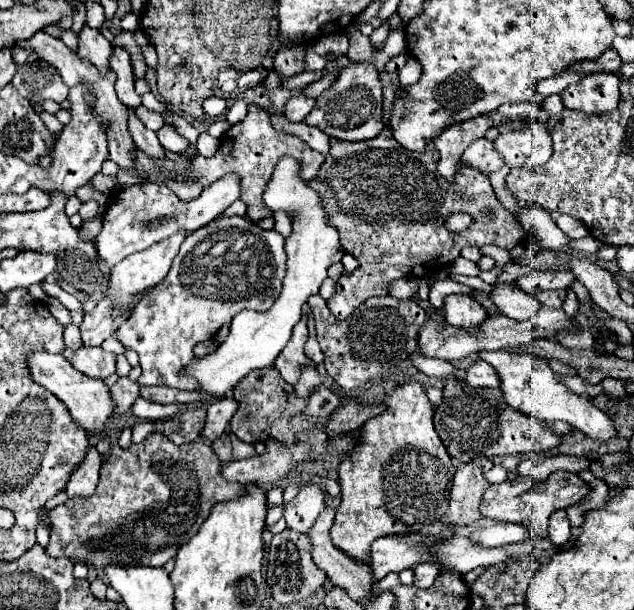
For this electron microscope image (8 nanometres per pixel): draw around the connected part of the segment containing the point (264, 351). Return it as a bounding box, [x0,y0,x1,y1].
[180,157,344,399]

